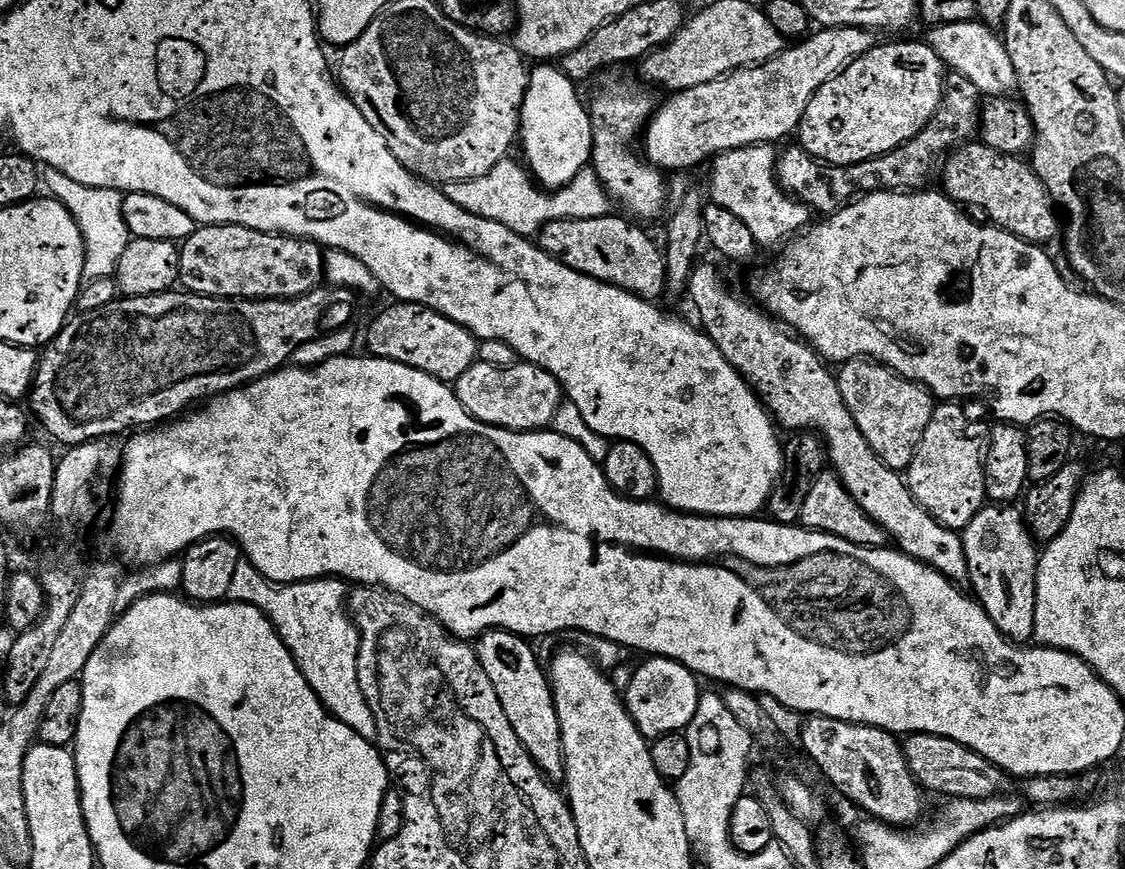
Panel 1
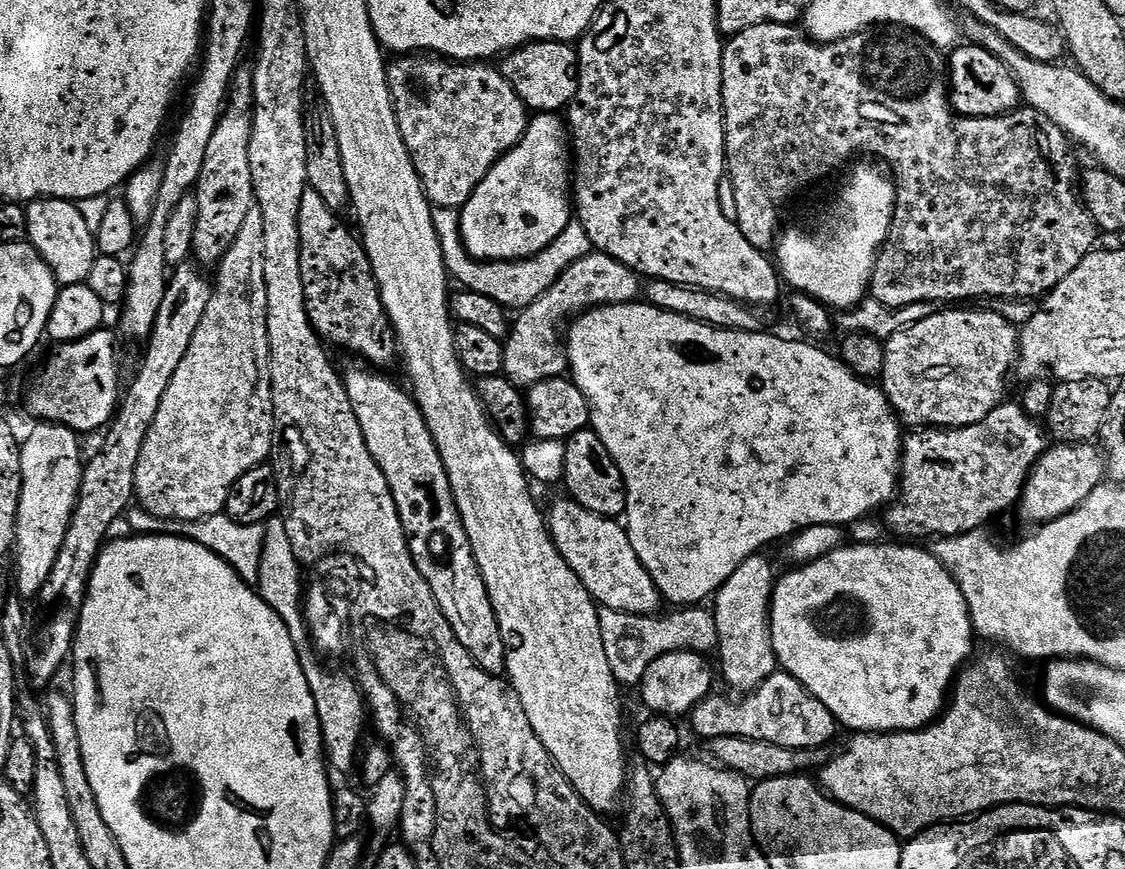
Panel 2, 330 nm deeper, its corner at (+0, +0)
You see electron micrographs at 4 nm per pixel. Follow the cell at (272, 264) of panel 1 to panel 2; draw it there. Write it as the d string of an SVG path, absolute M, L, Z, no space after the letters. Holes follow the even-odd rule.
M310 190L302 198L300 211L300 241L302 242L302 286L306 290L306 310L310 322L320 339L329 345L337 344L340 348L349 348L356 356L361 356L365 365L376 370L388 370L392 363L398 360L398 343L396 332L384 309L380 297L380 287L376 275L372 272L372 263L368 251L358 239L357 233L352 232L340 221L341 217L318 198Z

